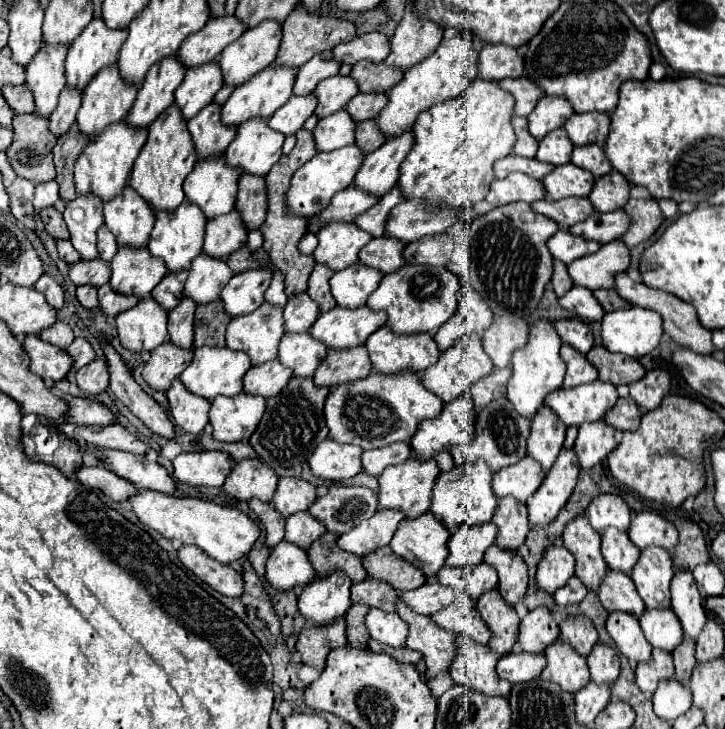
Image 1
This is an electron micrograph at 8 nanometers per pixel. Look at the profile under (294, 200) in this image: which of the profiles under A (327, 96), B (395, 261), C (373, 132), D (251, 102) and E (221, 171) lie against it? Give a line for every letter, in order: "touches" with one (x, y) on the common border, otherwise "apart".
A: apart
B: apart
C: touches (360, 148)
D: apart
E: apart

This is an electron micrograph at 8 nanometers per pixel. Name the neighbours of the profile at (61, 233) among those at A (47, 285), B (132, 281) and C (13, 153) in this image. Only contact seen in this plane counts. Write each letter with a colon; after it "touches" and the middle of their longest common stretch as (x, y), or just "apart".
A: apart
B: apart
C: apart

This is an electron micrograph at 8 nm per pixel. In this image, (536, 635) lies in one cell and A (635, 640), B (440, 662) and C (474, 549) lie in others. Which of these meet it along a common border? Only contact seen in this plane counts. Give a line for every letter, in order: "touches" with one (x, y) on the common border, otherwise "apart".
A: apart
B: apart
C: apart

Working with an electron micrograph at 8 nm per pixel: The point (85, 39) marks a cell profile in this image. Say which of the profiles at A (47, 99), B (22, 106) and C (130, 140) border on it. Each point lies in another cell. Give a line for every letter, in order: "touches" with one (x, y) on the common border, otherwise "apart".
A: touches (64, 65)
B: apart
C: apart

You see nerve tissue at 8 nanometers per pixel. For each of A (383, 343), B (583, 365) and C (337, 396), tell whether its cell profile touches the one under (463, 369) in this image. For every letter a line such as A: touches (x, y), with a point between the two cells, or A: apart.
A: touches (432, 364)
B: apart
C: touches (429, 389)

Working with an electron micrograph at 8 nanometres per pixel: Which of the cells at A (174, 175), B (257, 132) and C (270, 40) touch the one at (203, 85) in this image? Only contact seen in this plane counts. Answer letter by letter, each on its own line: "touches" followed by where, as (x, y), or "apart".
A: touches (180, 111)
B: apart
C: touches (220, 69)

